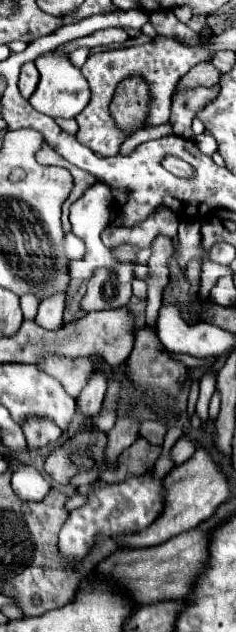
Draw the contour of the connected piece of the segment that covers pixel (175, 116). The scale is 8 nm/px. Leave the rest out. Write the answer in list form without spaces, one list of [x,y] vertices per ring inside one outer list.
[[[207,87],[177,89],[173,93],[173,103],[171,103],[171,125],[175,129],[175,135],[181,135],[185,139],[193,139],[191,121],[217,95],[219,95],[219,89],[217,87],[213,87],[213,89],[207,89]]]

